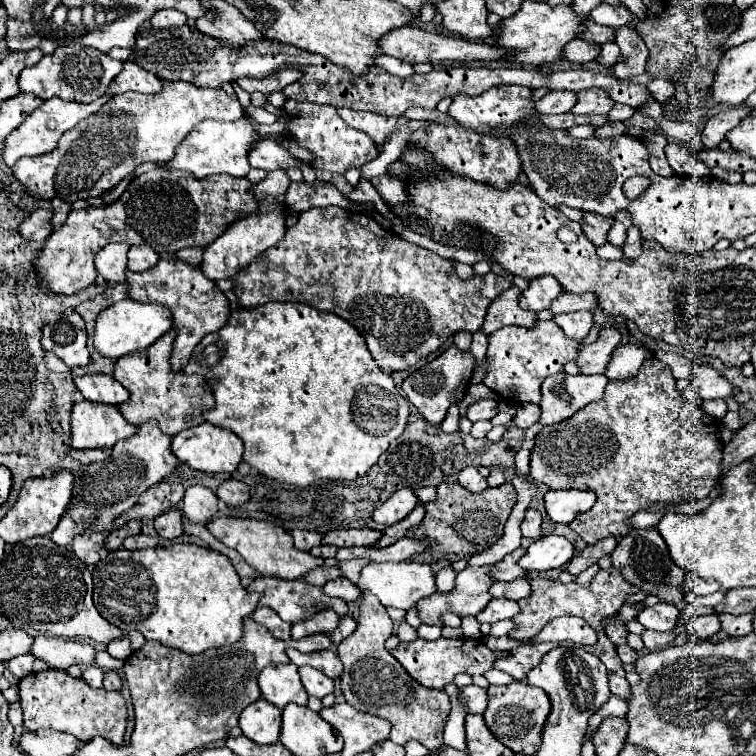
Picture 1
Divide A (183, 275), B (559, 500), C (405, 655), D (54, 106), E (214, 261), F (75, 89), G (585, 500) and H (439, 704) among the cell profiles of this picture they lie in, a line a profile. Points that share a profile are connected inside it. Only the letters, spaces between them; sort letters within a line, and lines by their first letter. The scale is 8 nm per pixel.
A
B G
C
D
E
F
H

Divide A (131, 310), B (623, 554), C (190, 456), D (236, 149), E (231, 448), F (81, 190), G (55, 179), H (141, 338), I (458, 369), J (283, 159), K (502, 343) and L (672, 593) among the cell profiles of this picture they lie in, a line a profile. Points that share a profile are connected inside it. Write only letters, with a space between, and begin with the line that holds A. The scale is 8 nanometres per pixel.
A H
B L
C E
D
F G
I
J
K

